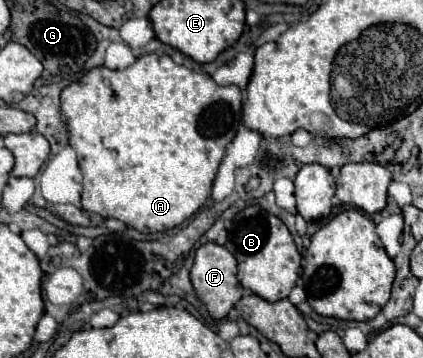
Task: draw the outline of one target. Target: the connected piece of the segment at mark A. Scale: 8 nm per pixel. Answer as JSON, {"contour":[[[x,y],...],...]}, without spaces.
{"contour":[[[156,53],[138,57],[136,63],[126,69],[112,71],[104,65],[94,67],[86,75],[82,75],[80,81],[64,87],[60,99],[62,99],[62,117],[68,127],[68,141],[70,141],[70,147],[78,155],[78,165],[82,171],[82,209],[88,213],[98,213],[102,217],[114,217],[114,219],[138,229],[140,233],[158,233],[158,231],[178,227],[206,203],[206,199],[210,197],[210,191],[212,191],[212,181],[214,181],[220,161],[224,157],[224,149],[232,141],[232,137],[236,135],[236,129],[240,125],[240,109],[242,109],[242,91],[236,85],[220,87],[214,83],[214,79],[210,75],[196,73],[192,69],[186,69],[184,65],[176,65],[168,55],[158,57]]]}

